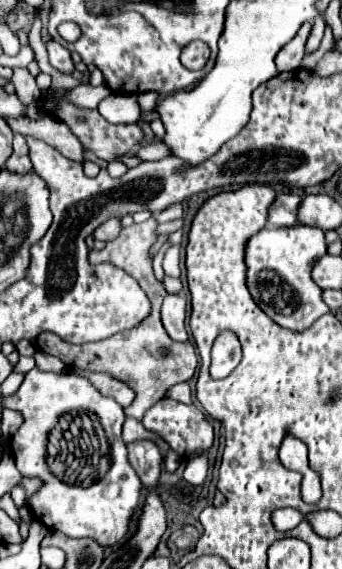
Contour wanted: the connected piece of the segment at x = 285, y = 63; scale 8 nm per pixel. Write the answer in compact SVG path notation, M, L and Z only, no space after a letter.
M305 23L297 37L293 37L293 41L289 41L289 45L285 45L285 49L281 49L277 53L277 71L293 71L293 69L299 69L301 67L301 59L305 55L305 43L307 43L307 37L309 37L309 31L311 31L311 23Z

